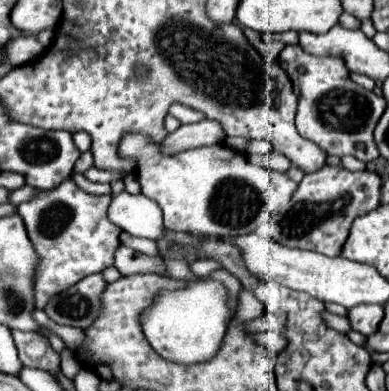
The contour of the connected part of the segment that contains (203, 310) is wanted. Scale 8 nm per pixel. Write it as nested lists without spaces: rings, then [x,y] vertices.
[[[208,278],[190,280],[184,290],[160,292],[154,306],[142,314],[142,330],[156,354],[178,364],[198,364],[210,360],[228,328],[230,310],[226,306],[226,288]]]

